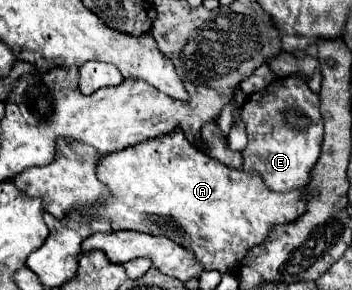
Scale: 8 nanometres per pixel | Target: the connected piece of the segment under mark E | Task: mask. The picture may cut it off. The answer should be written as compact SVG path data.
M292 75L292 77L276 81L274 85L268 85L262 91L252 93L252 97L248 97L248 101L242 105L242 121L244 121L246 133L248 133L248 145L242 151L242 155L244 155L242 169L246 173L250 173L250 171L258 173L262 177L264 185L274 191L300 189L310 181L310 171L320 157L324 131L322 131L322 117L320 117L320 99L316 93L312 93L308 89L304 79Z

